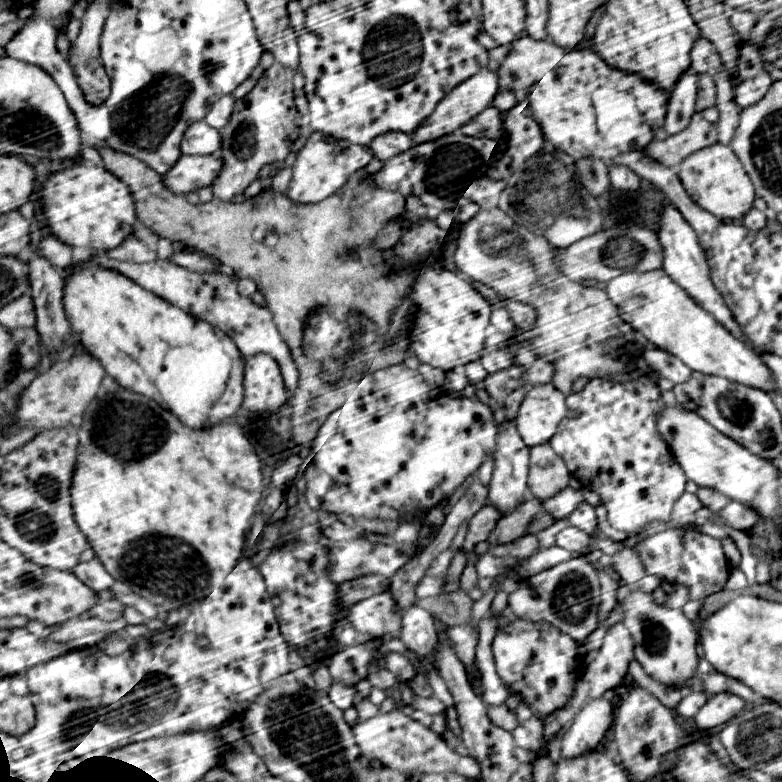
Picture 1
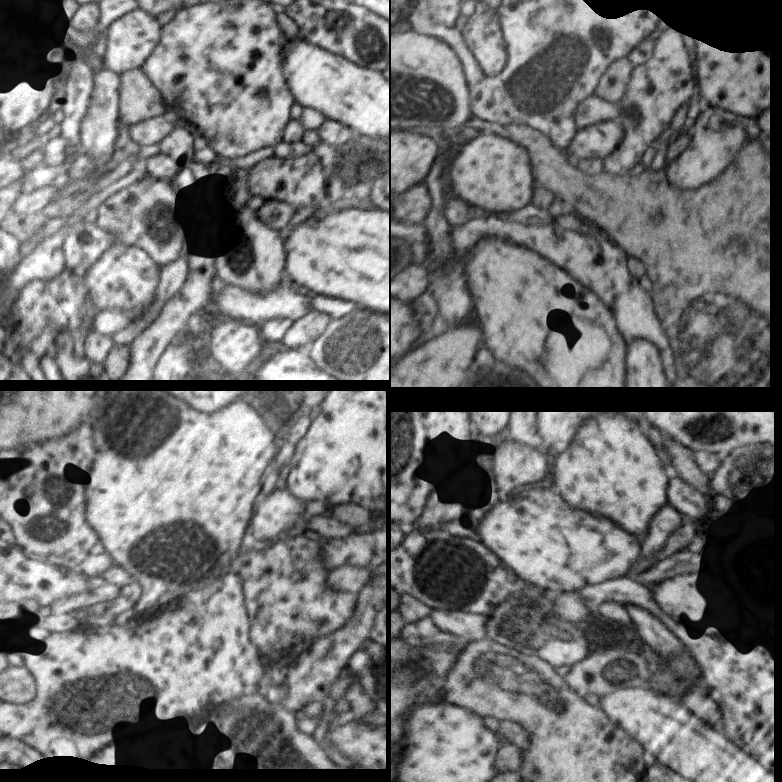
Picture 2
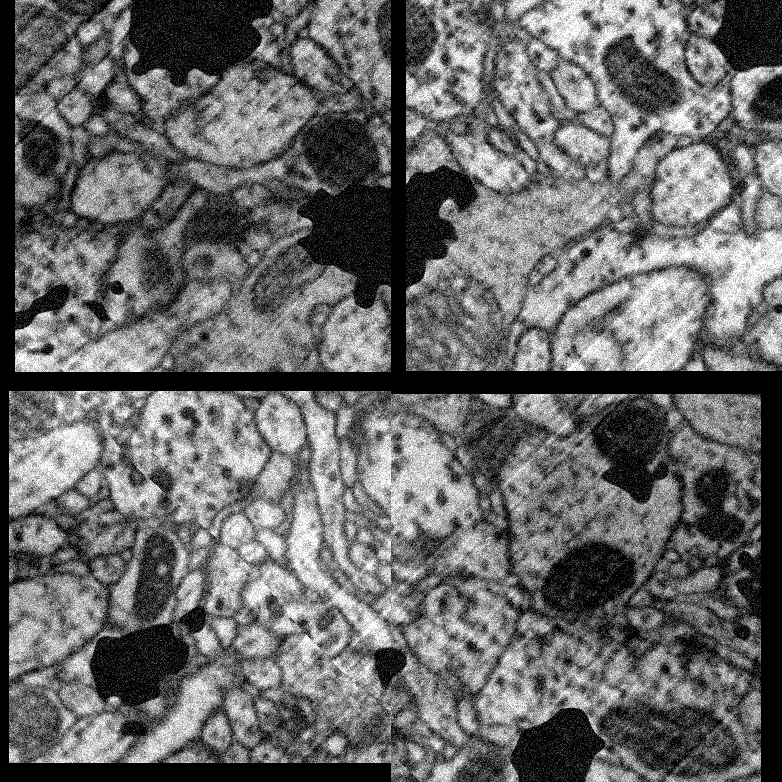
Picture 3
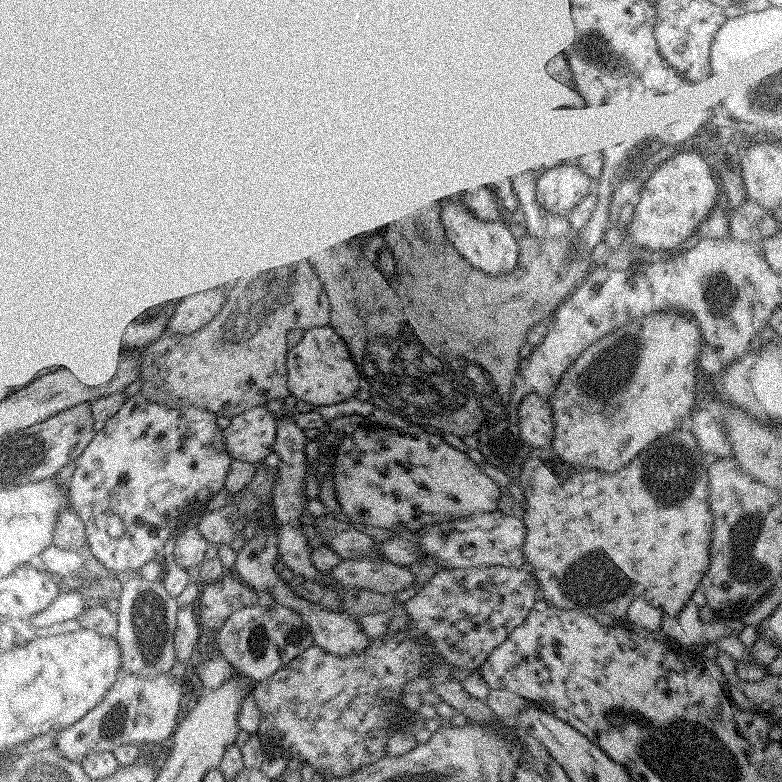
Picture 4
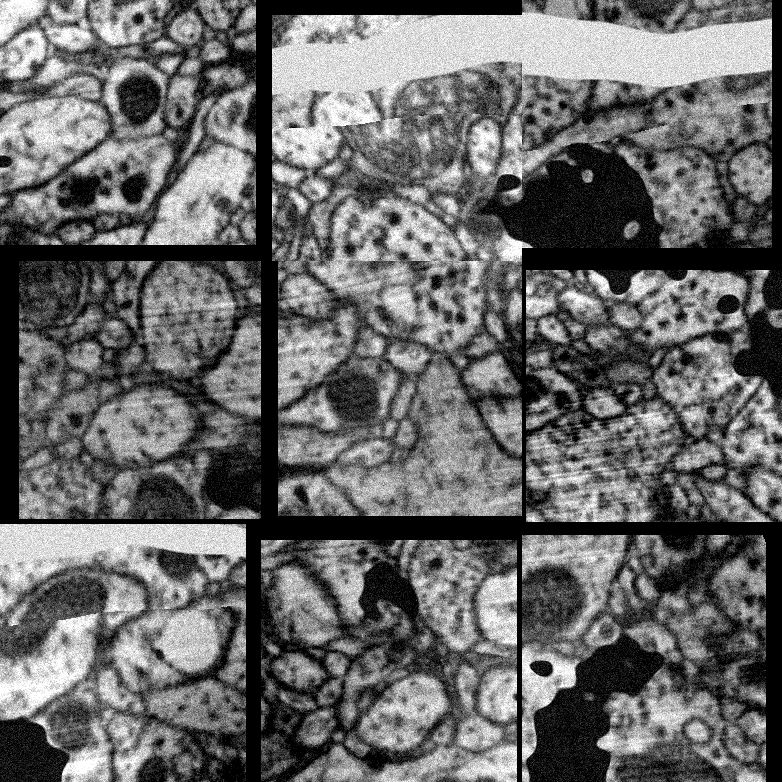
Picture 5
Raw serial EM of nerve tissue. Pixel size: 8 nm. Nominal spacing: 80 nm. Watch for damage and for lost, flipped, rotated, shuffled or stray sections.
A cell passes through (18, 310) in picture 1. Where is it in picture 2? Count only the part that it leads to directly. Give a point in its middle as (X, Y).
(413, 282)

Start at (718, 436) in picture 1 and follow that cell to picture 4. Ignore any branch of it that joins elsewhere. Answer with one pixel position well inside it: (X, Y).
(3, 528)

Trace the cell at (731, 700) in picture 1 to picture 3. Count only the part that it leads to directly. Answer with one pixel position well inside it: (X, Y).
(84, 701)

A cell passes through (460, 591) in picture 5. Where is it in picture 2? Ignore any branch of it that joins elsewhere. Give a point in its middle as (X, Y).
(484, 32)

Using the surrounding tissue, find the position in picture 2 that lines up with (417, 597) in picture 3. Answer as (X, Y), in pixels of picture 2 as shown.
(342, 561)

